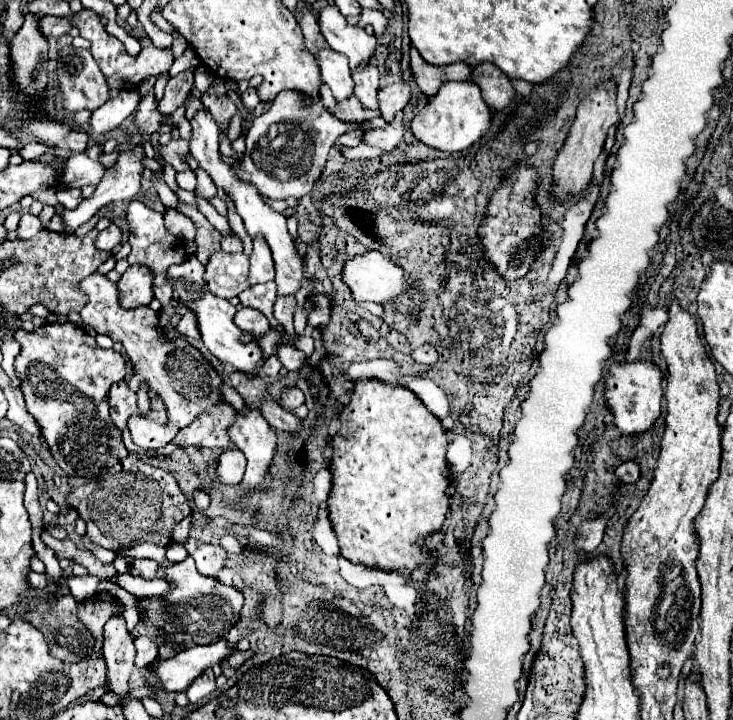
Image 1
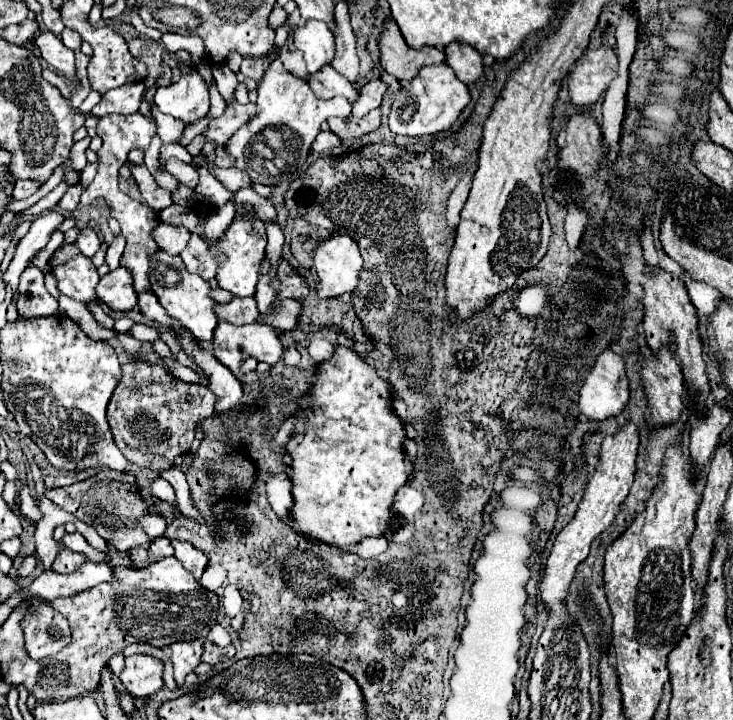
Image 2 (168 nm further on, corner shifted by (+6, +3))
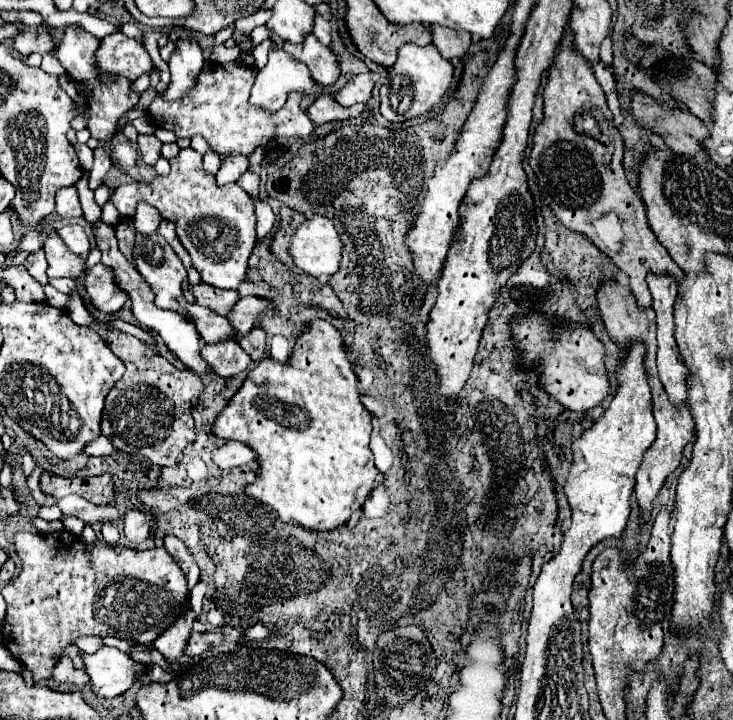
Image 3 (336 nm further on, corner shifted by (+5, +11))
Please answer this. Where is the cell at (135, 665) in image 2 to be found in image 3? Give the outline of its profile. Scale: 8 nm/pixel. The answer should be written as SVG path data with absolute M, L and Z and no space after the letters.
M102 646L96 654L80 654L80 658L84 660L90 690L100 698L120 696L134 684L136 670L146 668L134 662L126 652L108 646Z

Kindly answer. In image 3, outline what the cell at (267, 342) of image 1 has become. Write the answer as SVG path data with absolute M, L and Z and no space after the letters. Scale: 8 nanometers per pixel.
M234 340L204 344L200 348L200 356L222 378L230 378L252 364L250 356L244 350L240 350L240 346Z

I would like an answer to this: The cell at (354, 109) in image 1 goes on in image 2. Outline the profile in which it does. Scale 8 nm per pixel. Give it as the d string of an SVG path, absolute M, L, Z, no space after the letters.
M331 66L323 68L323 72L319 72L319 76L313 76L311 80L319 84L319 86L311 88L317 94L317 98L329 100L329 98L335 98L335 96L343 96L351 104L357 102L355 100L357 98L357 88L351 82L343 80L343 76L339 76L339 72L335 72Z

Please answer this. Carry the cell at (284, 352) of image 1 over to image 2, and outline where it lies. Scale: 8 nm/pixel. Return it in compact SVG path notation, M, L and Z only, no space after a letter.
M219 322L215 328L213 350L215 358L242 381L244 375L241 372L241 365L245 358L253 356L273 366L283 358L285 348L273 326L267 324L233 326L227 322Z

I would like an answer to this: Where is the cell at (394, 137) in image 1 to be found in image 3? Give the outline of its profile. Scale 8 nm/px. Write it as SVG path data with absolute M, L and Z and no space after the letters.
M322 94L318 96L306 110L308 118L314 124L324 124L324 122L336 122L336 120L348 120L348 118L356 118L360 112L364 110L362 104L354 104L354 106L340 106L336 104L332 94Z

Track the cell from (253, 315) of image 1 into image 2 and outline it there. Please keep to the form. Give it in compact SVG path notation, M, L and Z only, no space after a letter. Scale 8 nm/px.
M233 298L229 304L217 304L215 312L219 320L225 320L229 324L241 326L241 324L253 324L259 318L259 310L255 304L255 298Z

